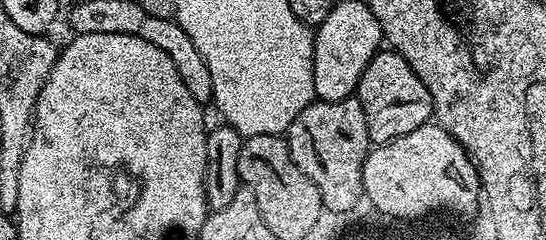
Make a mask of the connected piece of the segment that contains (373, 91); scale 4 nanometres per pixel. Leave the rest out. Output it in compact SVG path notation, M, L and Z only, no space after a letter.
M393 51L378 52L368 67L364 67L356 96L367 120L368 135L374 143L394 141L400 135L408 135L408 131L416 131L416 127L427 124L434 116L428 87L420 83L420 75L412 71L410 64Z

